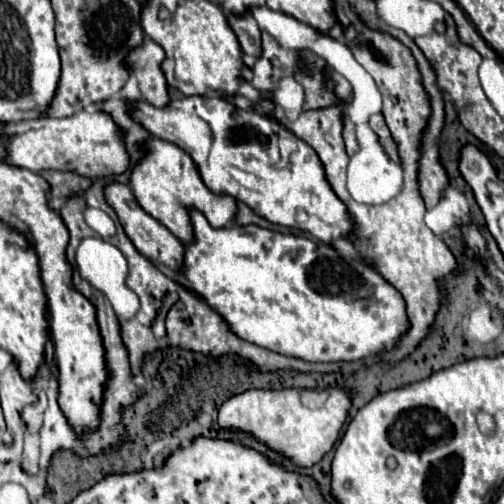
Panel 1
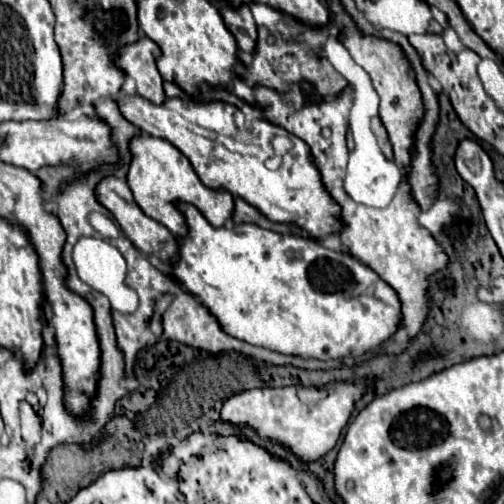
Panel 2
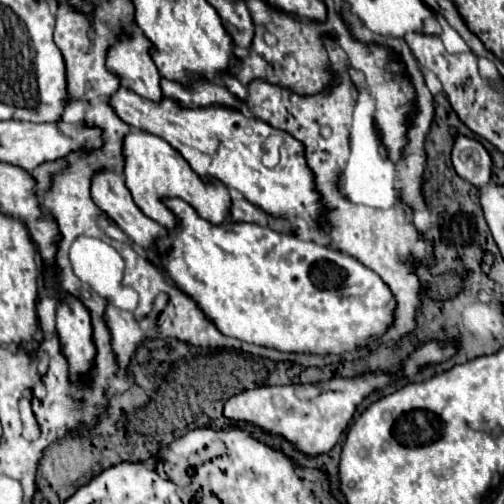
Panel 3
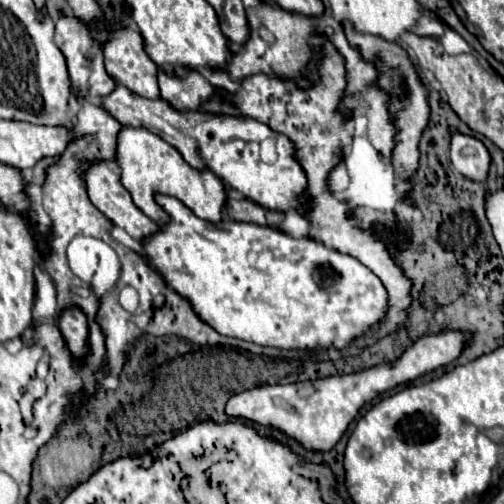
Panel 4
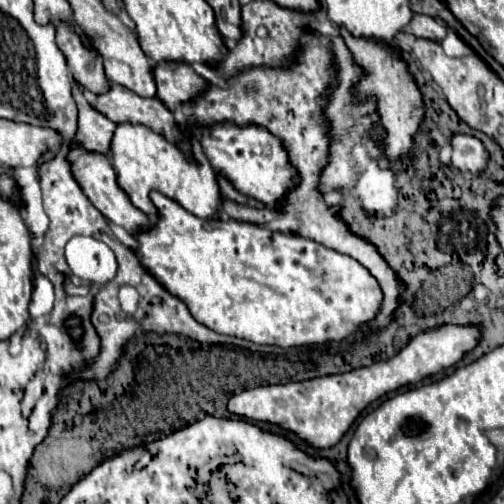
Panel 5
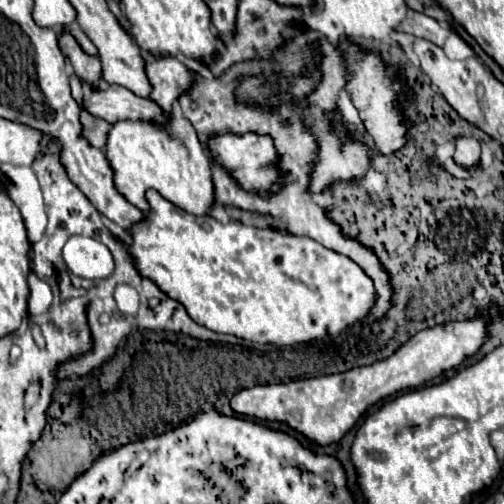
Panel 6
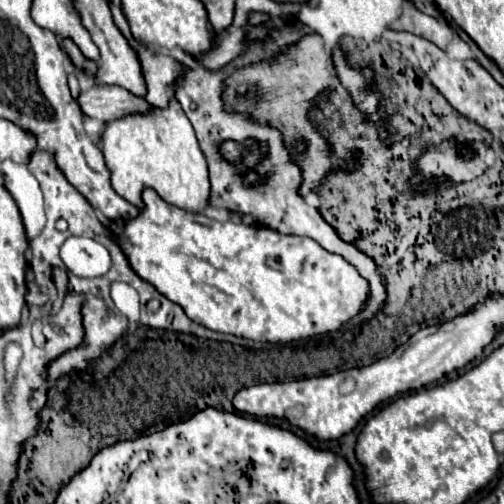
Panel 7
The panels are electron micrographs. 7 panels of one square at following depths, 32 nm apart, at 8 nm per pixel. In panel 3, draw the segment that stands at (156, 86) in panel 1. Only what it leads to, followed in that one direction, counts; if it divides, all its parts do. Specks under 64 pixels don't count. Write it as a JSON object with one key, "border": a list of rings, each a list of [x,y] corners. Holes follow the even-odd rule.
{"border":[[[134,30],[130,40],[122,40],[108,50],[108,68],[114,70],[122,80],[132,80],[132,90],[152,102],[162,100],[160,74],[150,56],[152,42],[140,32]]]}

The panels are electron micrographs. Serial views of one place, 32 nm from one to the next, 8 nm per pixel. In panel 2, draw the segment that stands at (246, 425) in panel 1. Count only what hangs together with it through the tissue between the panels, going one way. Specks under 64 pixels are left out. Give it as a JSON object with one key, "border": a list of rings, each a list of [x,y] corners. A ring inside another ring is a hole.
{"border":[[[334,382],[324,388],[258,388],[240,392],[224,402],[220,410],[220,420],[234,426],[248,426],[260,438],[282,444],[300,462],[310,464],[322,458],[340,438],[342,428],[350,420],[354,402],[362,396],[366,388],[362,384]]]}

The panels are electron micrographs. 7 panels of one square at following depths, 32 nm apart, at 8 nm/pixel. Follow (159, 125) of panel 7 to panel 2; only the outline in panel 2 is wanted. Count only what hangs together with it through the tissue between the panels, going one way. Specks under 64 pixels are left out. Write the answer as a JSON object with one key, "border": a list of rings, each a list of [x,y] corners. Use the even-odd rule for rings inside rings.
{"border":[[[136,136],[130,144],[130,150],[134,154],[128,170],[128,186],[134,194],[136,204],[154,220],[164,224],[174,236],[184,236],[188,228],[184,228],[184,216],[180,216],[180,210],[176,208],[178,202],[186,202],[196,206],[204,218],[212,226],[224,226],[234,212],[234,198],[230,192],[212,192],[212,188],[204,188],[200,178],[196,176],[192,164],[188,164],[188,158],[166,140],[160,140],[156,136]]]}

